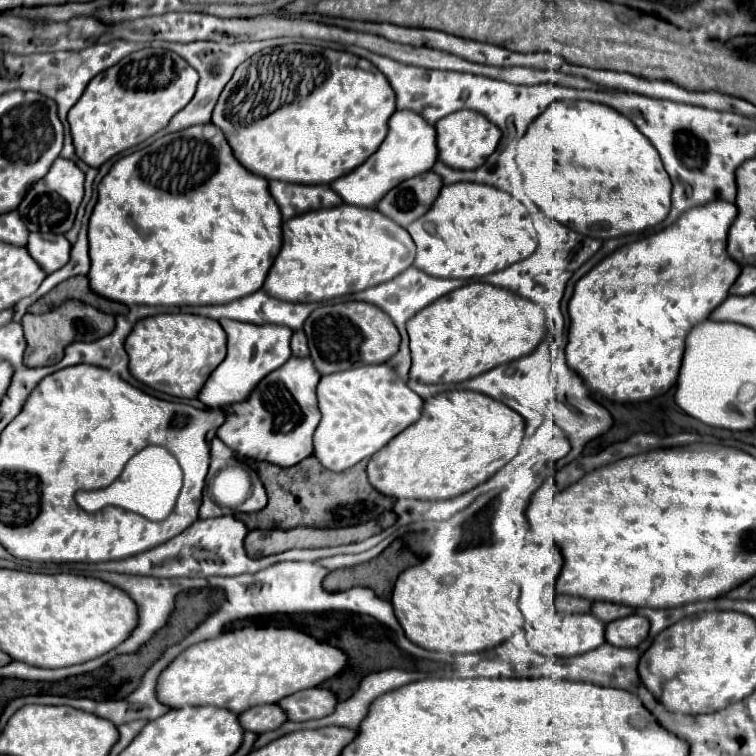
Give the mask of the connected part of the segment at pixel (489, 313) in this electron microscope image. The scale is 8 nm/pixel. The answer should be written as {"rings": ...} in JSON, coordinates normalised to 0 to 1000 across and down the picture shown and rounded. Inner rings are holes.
{"rings":[[[619,374],[571,403],[561,406],[550,419],[540,425],[540,443],[542,443],[542,464],[545,464],[545,488],[542,501],[556,507],[608,507],[624,501],[640,491],[653,488],[656,483],[688,475],[709,462],[709,456],[722,443],[722,429],[743,429],[746,440],[746,421],[741,403],[735,403],[735,427],[725,425],[722,409],[704,401],[693,393],[683,393],[683,388],[672,388],[669,382],[656,382],[646,374]]]}

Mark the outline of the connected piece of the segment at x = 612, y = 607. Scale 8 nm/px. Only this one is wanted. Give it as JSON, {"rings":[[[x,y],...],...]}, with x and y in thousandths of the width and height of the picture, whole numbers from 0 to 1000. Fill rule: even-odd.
{"rings":[[[788,795],[788,798],[783,800],[783,811],[786,811],[788,816],[794,816],[794,821],[807,824],[807,821],[815,821],[815,819],[820,819],[820,816],[831,816],[831,813],[836,813],[839,806],[831,803],[831,800]]]}

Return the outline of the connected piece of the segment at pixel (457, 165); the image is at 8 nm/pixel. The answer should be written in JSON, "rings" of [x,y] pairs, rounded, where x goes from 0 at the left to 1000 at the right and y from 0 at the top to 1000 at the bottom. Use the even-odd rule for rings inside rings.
{"rings":[[[603,147],[577,163],[579,210],[598,224],[632,224],[659,194],[661,171],[630,147]]]}

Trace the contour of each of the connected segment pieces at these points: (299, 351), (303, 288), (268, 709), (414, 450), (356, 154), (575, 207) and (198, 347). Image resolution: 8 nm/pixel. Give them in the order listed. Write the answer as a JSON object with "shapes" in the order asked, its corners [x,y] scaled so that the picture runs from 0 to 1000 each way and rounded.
{"shapes":[[[[389,438],[384,462],[386,462],[386,470],[389,470],[389,472],[407,472],[407,456],[405,456],[405,443],[402,443],[402,438]]],[[[458,269],[452,274],[423,276],[386,287],[386,292],[373,295],[373,311],[376,311],[373,329],[349,372],[349,385],[360,393],[370,393],[373,398],[413,401],[463,390],[521,369],[524,364],[537,358],[550,340],[550,324],[537,303],[532,303],[497,276],[481,276]]],[[[344,933],[323,940],[317,946],[317,956],[323,964],[336,967],[336,970],[352,970],[368,964],[378,954],[378,943],[368,933]]],[[[590,517],[561,530],[561,546],[550,562],[524,575],[497,604],[487,610],[487,634],[495,647],[513,657],[537,660],[598,660],[646,636],[683,599],[693,578],[693,554],[667,533],[630,517]]],[[[381,57],[339,70],[312,91],[288,131],[280,163],[299,176],[310,208],[328,226],[354,239],[426,245],[468,226],[503,194],[521,147],[519,115],[489,81],[455,67]]],[[[733,134],[704,160],[683,200],[696,258],[725,287],[772,311],[844,308],[876,295],[886,279],[889,242],[873,205],[831,155],[804,139]]],[[[217,414],[185,422],[167,448],[172,493],[185,507],[238,528],[259,528],[278,493],[299,472],[299,440],[288,425],[254,414]]]]}

